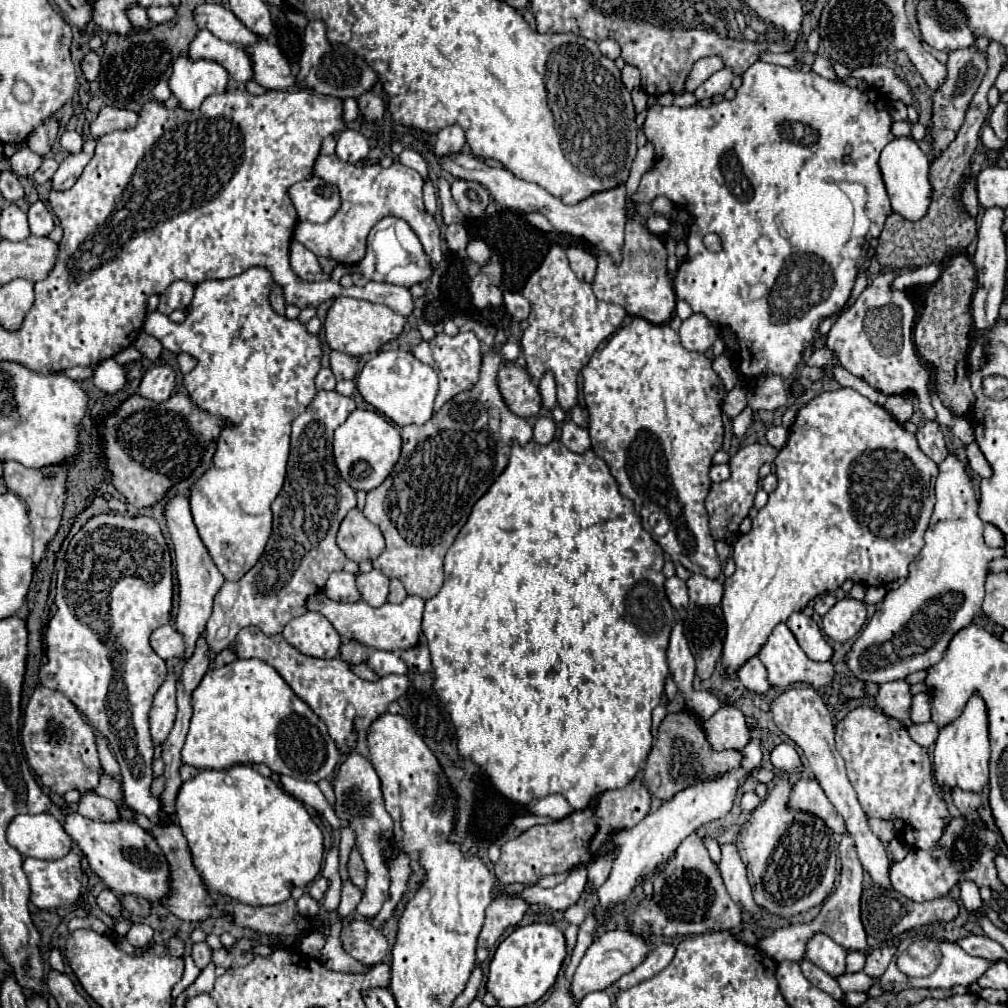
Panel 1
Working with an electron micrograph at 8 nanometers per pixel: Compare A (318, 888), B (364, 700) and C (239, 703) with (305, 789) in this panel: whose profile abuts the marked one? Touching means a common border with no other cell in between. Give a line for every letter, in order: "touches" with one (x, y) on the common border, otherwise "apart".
A: apart
B: apart
C: touches (297, 778)

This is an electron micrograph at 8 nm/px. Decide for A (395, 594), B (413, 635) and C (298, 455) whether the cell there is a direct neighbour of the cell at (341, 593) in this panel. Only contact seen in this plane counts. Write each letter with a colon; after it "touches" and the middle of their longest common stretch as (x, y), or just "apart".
A: apart
B: touches (338, 601)
C: touches (329, 576)

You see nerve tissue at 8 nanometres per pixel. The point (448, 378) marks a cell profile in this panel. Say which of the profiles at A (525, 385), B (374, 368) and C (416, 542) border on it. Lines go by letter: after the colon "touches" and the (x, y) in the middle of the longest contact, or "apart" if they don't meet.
A: apart
B: touches (435, 373)
C: touches (466, 389)

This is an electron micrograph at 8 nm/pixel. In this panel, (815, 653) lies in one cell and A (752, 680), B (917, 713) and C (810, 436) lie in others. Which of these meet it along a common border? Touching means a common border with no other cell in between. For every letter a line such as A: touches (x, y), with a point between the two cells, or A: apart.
A: apart
B: apart
C: touches (791, 614)

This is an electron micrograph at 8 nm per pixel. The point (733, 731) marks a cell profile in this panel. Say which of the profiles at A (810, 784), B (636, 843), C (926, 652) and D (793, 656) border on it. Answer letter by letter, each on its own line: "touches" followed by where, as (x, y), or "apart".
A: apart
B: touches (746, 745)
C: apart
D: apart

